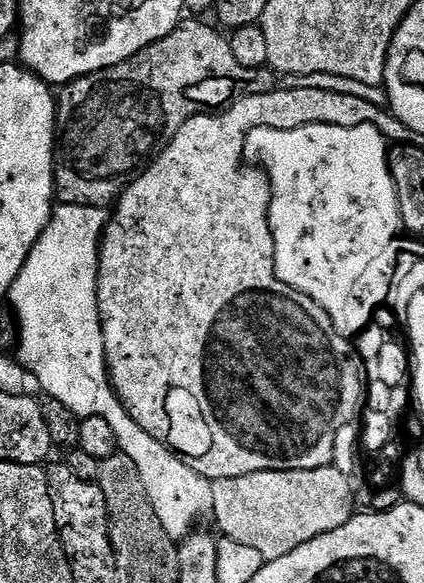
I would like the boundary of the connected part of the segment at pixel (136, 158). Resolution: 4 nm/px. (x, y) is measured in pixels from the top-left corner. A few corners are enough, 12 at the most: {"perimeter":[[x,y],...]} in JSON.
{"perimeter":[[222,30],[74,79],[55,198],[110,208],[198,115],[276,90]]}

